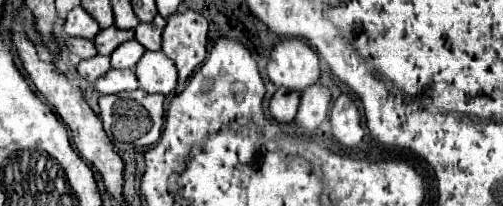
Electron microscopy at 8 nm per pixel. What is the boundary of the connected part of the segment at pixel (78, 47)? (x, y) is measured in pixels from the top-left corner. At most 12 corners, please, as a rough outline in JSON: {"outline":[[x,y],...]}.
{"outline":[[66,37],[64,43],[80,59],[98,55],[94,41]]}

